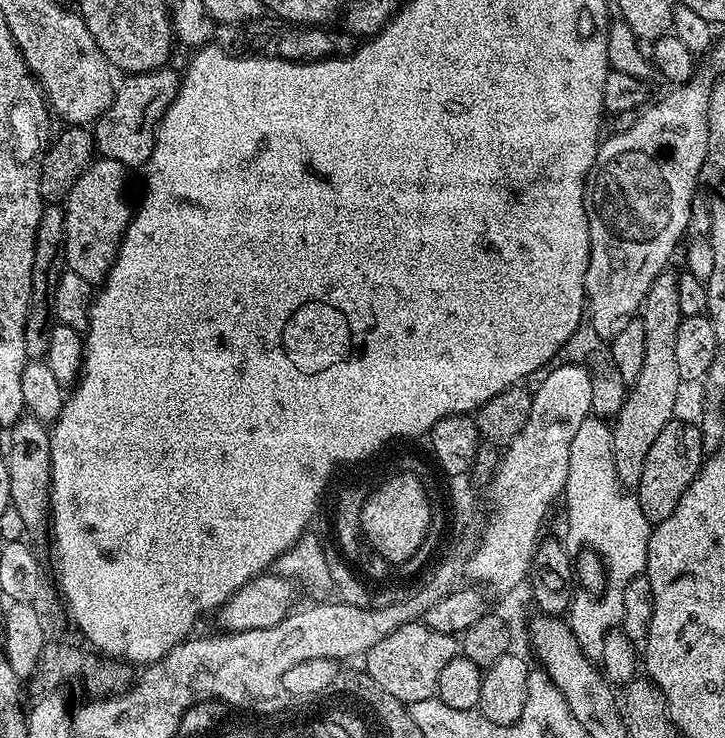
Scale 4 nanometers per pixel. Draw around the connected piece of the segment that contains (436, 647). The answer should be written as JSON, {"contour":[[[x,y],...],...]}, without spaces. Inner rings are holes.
{"contour":[[[423,622],[398,626],[381,638],[363,657],[367,676],[378,682],[383,690],[392,694],[405,706],[422,702],[434,695],[438,674],[458,655],[458,640],[455,635],[439,632]]]}

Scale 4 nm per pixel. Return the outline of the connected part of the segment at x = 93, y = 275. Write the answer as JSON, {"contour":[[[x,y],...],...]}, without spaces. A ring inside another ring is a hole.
{"contour":[[[93,159],[78,177],[63,201],[64,209],[64,262],[67,271],[79,274],[94,286],[99,285],[116,261],[116,250],[128,228],[130,207],[124,201],[124,165]]]}

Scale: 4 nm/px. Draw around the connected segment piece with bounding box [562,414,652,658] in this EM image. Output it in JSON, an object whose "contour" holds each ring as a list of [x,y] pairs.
{"contour":[[[589,414],[583,419],[570,442],[562,504],[563,500],[566,506],[565,547],[572,552],[586,549],[598,553],[607,574],[602,596],[592,598],[591,593],[577,593],[568,611],[568,623],[575,640],[590,658],[596,658],[600,655],[606,634],[620,624],[625,586],[644,572],[652,529],[636,496],[624,487],[614,470],[611,427],[597,415]]]}

